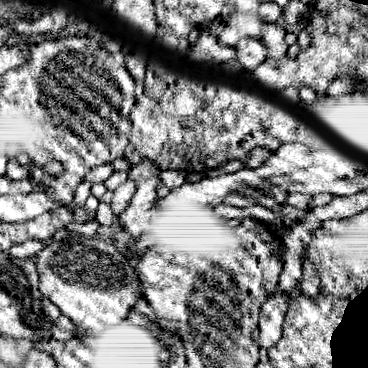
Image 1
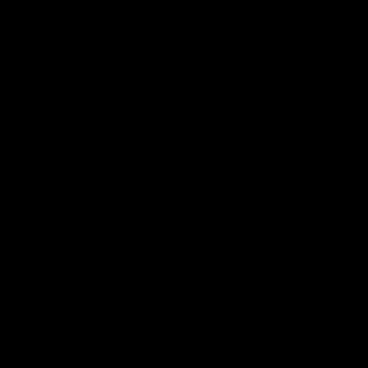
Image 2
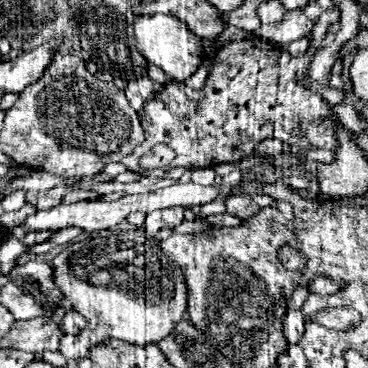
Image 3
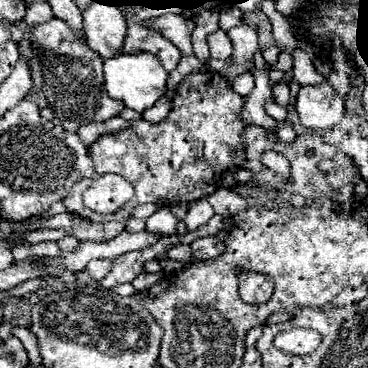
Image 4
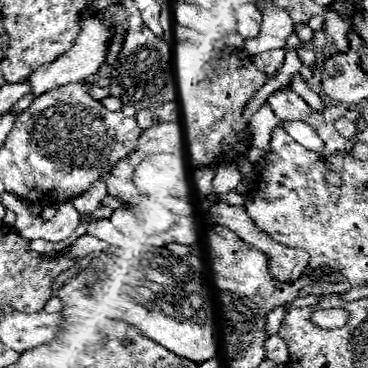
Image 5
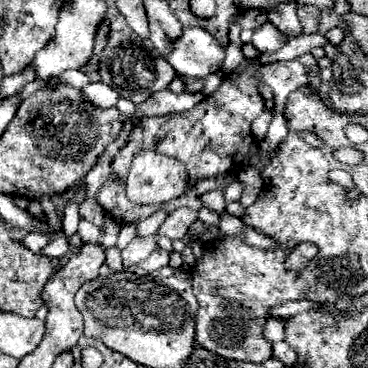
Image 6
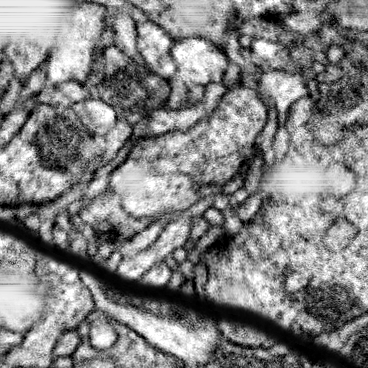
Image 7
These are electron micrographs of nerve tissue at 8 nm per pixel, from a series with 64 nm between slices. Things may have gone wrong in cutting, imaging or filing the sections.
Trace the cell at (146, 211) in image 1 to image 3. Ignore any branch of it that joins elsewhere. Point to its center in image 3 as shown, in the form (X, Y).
(169, 217)

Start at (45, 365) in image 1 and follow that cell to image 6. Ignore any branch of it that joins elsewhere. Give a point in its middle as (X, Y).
(146, 315)

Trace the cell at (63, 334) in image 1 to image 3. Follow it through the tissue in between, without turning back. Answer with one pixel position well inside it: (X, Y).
(74, 322)

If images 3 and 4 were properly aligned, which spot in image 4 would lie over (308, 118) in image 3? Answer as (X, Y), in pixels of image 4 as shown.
(264, 148)

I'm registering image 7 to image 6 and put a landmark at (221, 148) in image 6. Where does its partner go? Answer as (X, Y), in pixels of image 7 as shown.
(228, 159)

